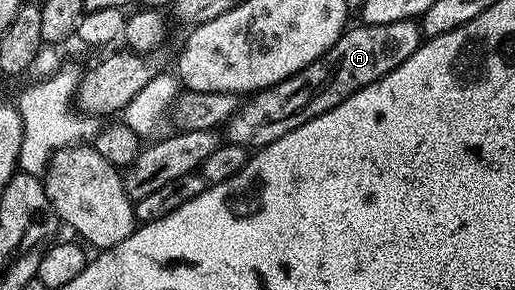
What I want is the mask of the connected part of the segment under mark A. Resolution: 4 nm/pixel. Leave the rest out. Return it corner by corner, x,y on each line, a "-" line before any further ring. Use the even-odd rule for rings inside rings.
411,20
376,26
358,25
352,25
344,30
337,44
333,44
333,48
326,50
319,61
309,64
292,78
286,78
283,82
278,82
275,86
252,95
242,105
241,112
226,123
225,132
227,130
230,141
248,148
268,146
273,140
285,136
285,132
293,132
293,128
301,128
301,124
318,120
323,114
329,112
329,108
337,108
337,104
341,104
341,100
350,98
353,91
379,82
389,72
405,64
405,60
409,60
409,56
413,56
413,52
419,46
415,43
415,34
411,34

